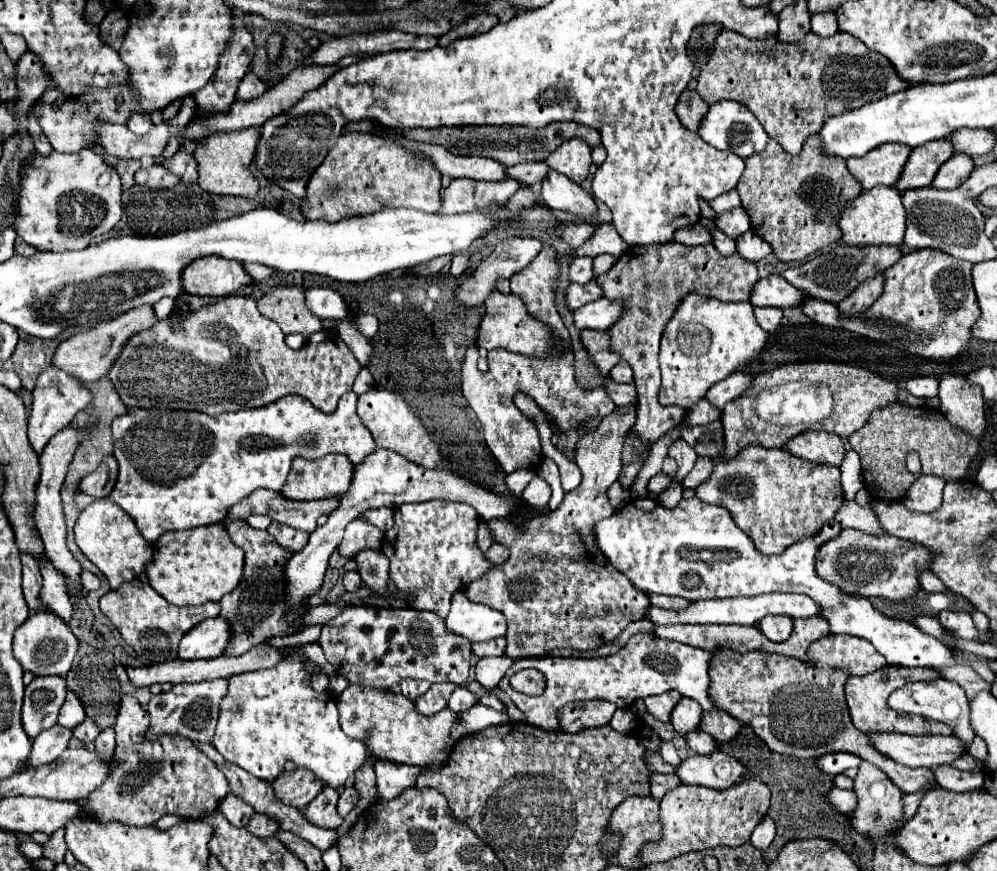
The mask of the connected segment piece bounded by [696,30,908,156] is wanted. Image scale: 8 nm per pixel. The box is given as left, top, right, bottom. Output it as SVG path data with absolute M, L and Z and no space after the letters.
M722 30L716 38L716 48L708 64L700 70L696 92L706 104L714 104L720 100L738 100L752 110L752 114L764 124L764 130L770 138L774 138L786 152L798 154L808 136L818 134L818 128L830 118L840 116L850 106L860 108L866 102L880 100L882 96L890 96L898 90L908 88L904 80L900 80L890 66L890 62L878 54L868 50L858 38L838 32L830 38L814 36L808 32L798 44L784 44L776 36L768 36L764 40L750 40L734 30Z

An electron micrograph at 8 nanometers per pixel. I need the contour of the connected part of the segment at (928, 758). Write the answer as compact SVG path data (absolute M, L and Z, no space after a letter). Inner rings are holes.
M868 732L870 744L886 758L908 768L938 768L962 754L956 736L908 736L892 732Z

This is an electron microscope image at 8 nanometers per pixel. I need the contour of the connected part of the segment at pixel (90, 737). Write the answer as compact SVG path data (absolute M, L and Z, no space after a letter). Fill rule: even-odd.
M86 718L82 724L78 724L78 728L74 728L74 736L76 736L78 740L82 740L84 744L94 742L96 736L98 736L98 732L100 732L100 728L98 728L98 726L94 724L94 720L90 720L90 718Z

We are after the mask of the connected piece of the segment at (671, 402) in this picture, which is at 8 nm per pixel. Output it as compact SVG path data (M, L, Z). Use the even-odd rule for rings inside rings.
M690 296L676 310L672 320L666 324L660 344L660 370L662 370L662 386L658 400L662 406L680 406L684 410L692 408L698 400L706 396L712 384L728 378L732 372L748 366L758 354L766 348L768 334L760 328L754 316L754 308L750 302L720 302L714 298Z

